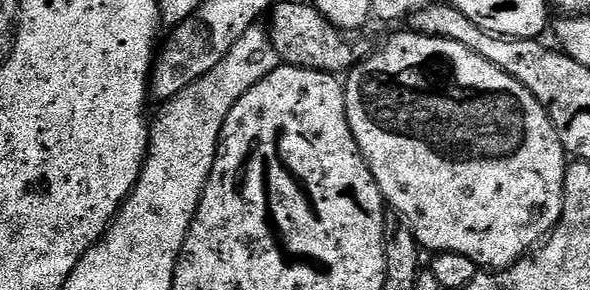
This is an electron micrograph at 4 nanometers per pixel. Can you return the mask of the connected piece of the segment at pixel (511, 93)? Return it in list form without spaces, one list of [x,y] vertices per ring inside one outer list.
[[[413,31],[392,36],[374,55],[365,56],[347,74],[344,81],[346,117],[354,133],[354,141],[382,193],[385,204],[397,211],[401,220],[411,227],[416,242],[428,253],[449,251],[470,257],[477,268],[503,269],[529,254],[545,237],[552,234],[552,228],[560,221],[564,208],[564,181],[569,165],[568,154],[554,129],[553,122],[537,98],[520,82],[515,81],[486,57],[482,57],[464,45],[449,39],[420,35]]]

